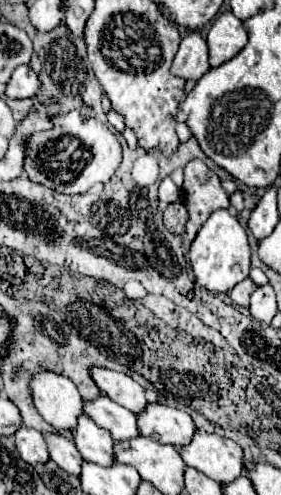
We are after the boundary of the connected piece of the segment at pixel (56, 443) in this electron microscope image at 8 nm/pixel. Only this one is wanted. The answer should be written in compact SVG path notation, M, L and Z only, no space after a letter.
M47 433L45 439L47 439L47 447L49 447L51 459L61 469L65 469L69 475L77 475L79 477L79 471L81 471L81 465L83 465L83 457L79 455L75 443L71 439L65 439L59 433Z

